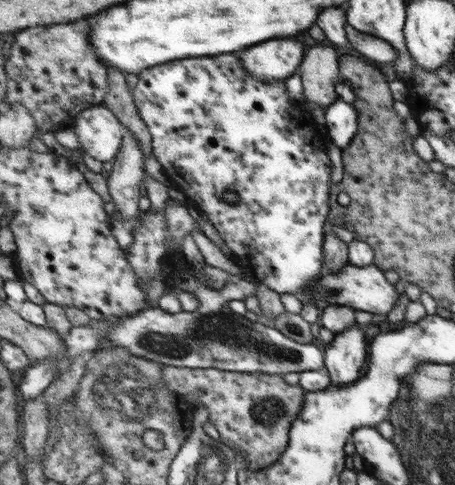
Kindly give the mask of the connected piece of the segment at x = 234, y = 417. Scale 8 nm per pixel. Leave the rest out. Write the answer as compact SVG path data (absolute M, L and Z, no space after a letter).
M163 366L165 384L180 392L181 396L195 394L200 400L199 405L210 413L209 421L215 423L222 434L222 442L226 443L237 453L245 454L252 469L264 469L276 463L288 449L290 432L293 423L299 418L300 412L306 403L306 388L297 384L291 386L283 375L266 373L245 373L221 371L219 368L193 369L188 367Z

